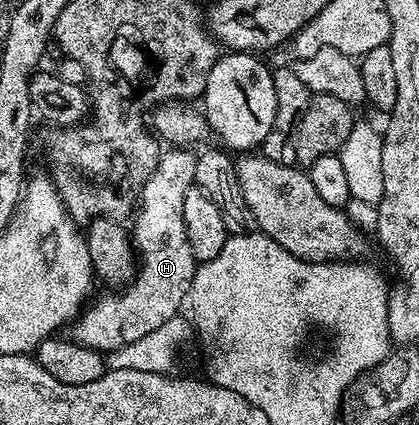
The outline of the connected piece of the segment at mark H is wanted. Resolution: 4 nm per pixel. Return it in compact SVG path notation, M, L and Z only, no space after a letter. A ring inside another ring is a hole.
M176 147L174 150L167 150L162 153L157 166L149 174L144 182L143 188L137 197L137 207L133 213L135 230L133 229L134 251L137 253L137 271L129 287L115 296L111 304L115 309L111 312L111 320L83 320L79 318L74 321L73 339L77 344L84 344L86 348L93 348L96 352L104 354L117 350L127 343L135 342L145 334L152 333L157 326L163 322L180 315L183 304L188 303L191 295L191 283L193 274L197 267L197 261L193 258L193 250L189 250L189 238L185 238L185 214L181 212L185 203L185 190L189 190L195 183L195 171L197 162L196 153L186 147Z

